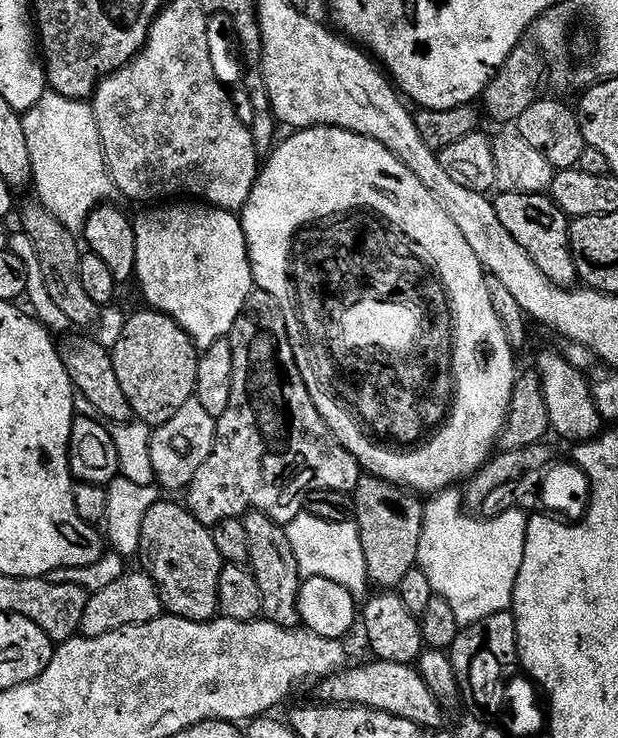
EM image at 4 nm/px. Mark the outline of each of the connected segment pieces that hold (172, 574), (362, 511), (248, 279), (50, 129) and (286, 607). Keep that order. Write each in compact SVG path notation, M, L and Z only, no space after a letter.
M159 500L150 506L142 522L140 552L143 558L145 556L148 559L147 571L162 593L167 611L172 614L179 613L194 622L207 622L215 619L218 614L219 578L226 561L215 544L211 529L198 521L187 507L180 506L165 500Z
M376 474L359 475L356 483L354 521L361 534L369 583L379 591L397 591L409 570L417 565L425 503L418 494L387 482Z
M160 202L155 206L148 206L143 209L144 213L135 217L136 226L136 270L134 273L135 283L140 283L140 292L144 295L144 300L149 309L154 312L161 312L163 316L168 316L184 331L184 335L192 341L197 349L212 348L219 340L224 340L232 332L232 327L240 320L240 315L244 312L244 307L248 304L248 299L252 296L252 259L248 257L248 243L244 233L244 225L241 217L235 211L227 208L217 208L215 204L209 202Z
M48 94L23 117L23 122L32 163L39 175L40 172L44 175L49 190L56 192L57 206L68 208L72 204L72 212L59 213L60 223L73 234L83 233L88 213L97 207L99 196L104 192L104 176L106 180L104 147L91 103Z
M250 510L247 516L243 517L243 524L246 528L249 540L250 575L252 586L258 593L263 619L281 624L284 628L297 627L298 617L296 614L296 603L302 579L297 571L296 561L293 560L291 546L284 542L279 527L274 525L267 513Z

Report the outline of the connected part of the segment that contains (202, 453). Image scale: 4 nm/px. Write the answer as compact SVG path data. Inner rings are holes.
M193 399L186 402L170 422L159 425L151 433L149 458L161 489L183 488L184 490L195 481L194 474L205 467L214 451L217 424L218 421L212 417L212 412L208 412L208 408L198 406L198 402ZM204 420L208 420L208 428L204 428L204 432L200 432L200 424L204 424Z

